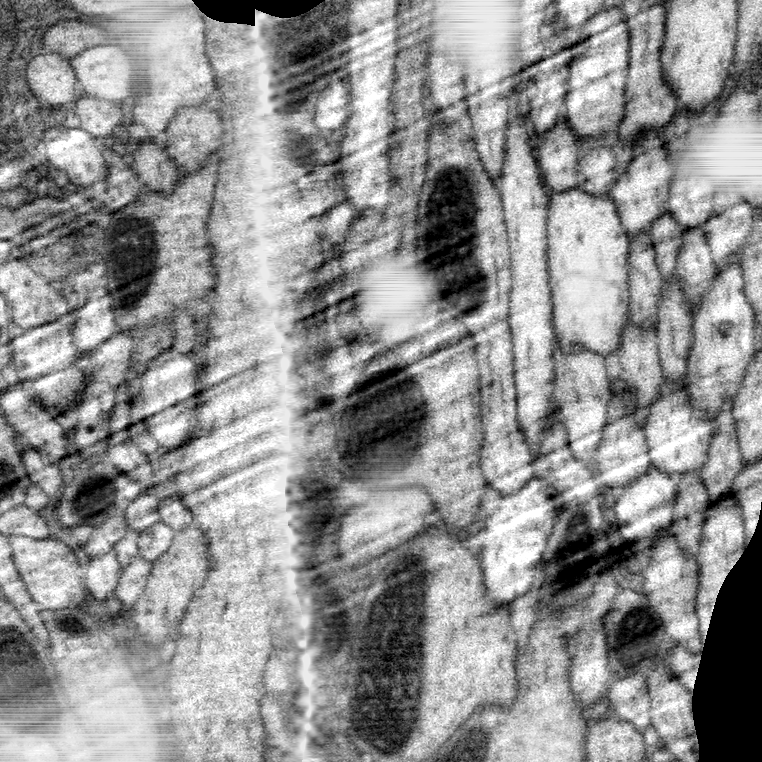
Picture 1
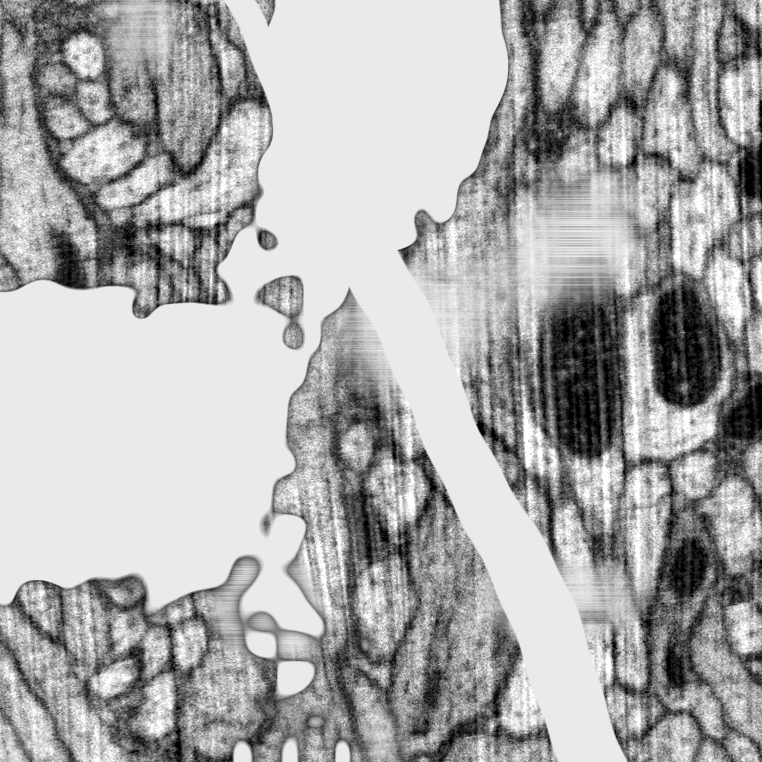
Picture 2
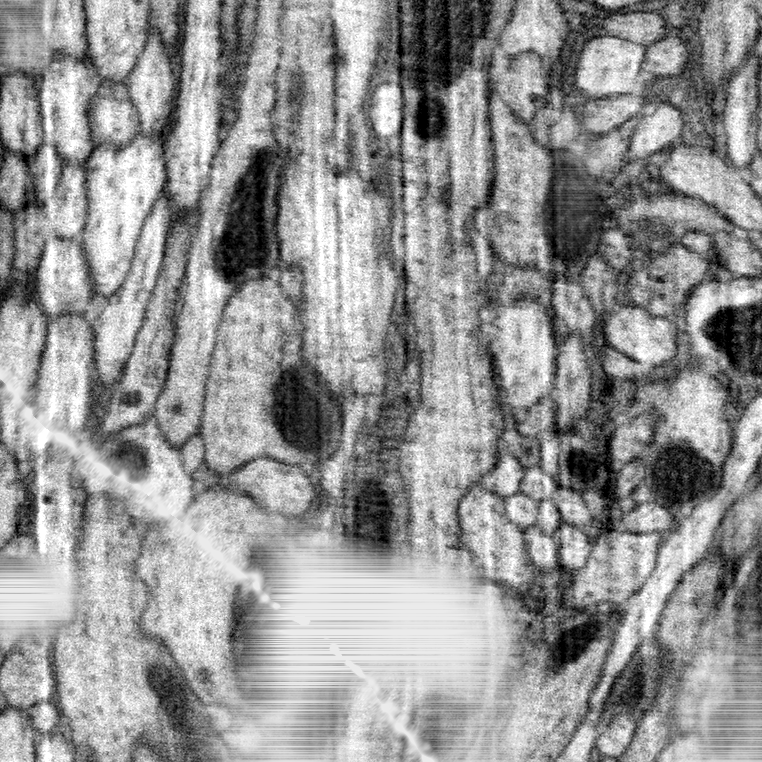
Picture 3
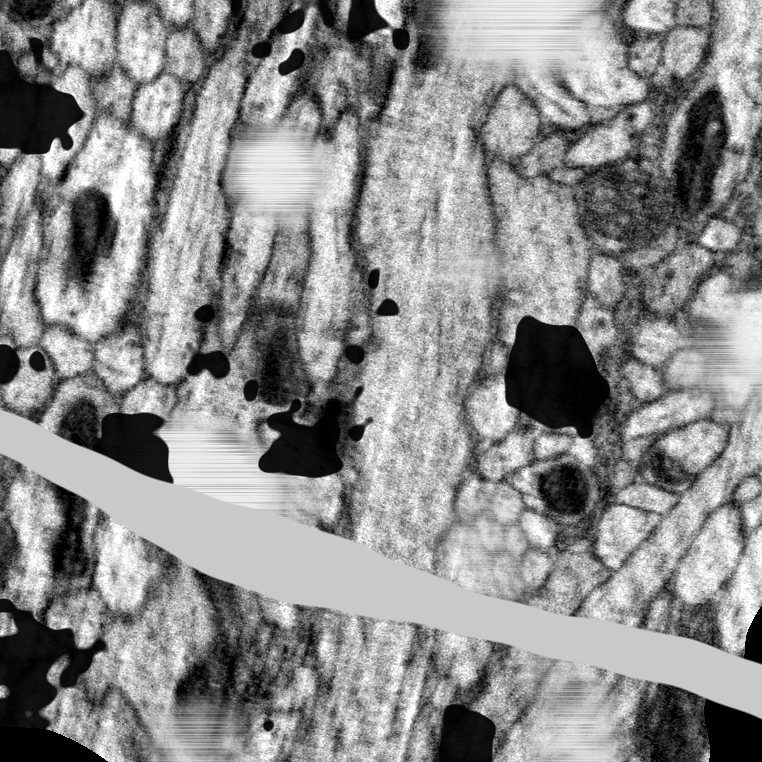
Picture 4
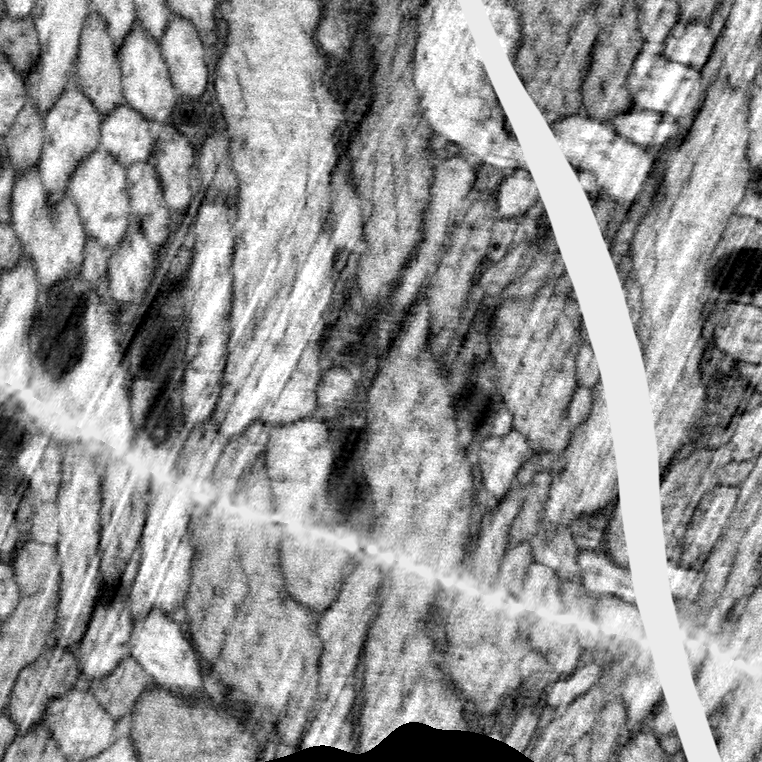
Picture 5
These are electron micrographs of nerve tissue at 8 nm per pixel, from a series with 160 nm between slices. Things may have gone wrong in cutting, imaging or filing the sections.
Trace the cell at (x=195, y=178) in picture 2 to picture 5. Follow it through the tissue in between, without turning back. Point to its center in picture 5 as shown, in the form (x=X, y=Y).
(x=456, y=40)

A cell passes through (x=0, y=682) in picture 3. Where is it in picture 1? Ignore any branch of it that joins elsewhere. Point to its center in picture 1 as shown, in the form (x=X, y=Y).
(x=617, y=746)

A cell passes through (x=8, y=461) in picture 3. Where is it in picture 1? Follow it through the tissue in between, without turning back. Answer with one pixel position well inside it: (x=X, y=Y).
(x=671, y=578)

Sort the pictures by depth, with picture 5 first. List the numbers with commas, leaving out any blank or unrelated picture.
5, 2, 4, 1, 3

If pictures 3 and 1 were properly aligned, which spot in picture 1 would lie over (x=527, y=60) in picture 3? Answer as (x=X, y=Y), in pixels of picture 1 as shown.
(x=196, y=74)

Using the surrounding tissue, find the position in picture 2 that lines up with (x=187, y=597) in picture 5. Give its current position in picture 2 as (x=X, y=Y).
(x=492, y=675)

